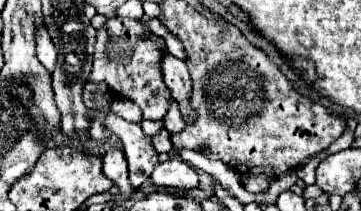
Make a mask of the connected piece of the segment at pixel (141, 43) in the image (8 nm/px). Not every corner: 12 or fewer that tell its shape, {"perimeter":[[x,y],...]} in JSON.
{"perimeter":[[138,19],[96,31],[90,81],[164,119],[164,41]]}

